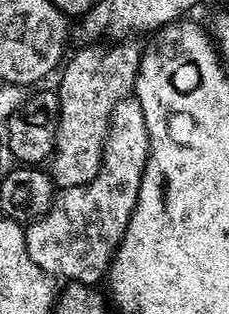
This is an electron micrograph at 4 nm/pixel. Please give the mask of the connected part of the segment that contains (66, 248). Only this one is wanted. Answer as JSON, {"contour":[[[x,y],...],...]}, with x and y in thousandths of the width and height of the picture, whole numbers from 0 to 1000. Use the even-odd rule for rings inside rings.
{"contour":[[[590,312],[524,318],[476,392],[476,443],[459,449],[432,554],[362,592],[279,602],[236,634],[214,675],[105,729],[135,834],[236,885],[288,879],[301,892],[454,857],[546,752],[646,500],[651,430],[624,350]]]}

